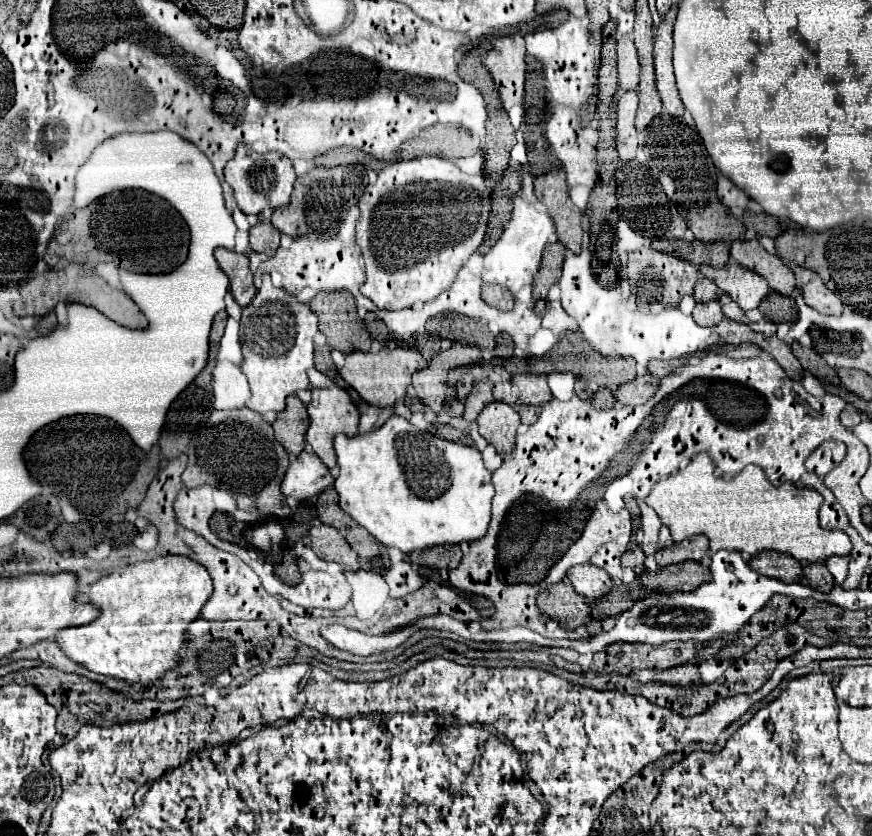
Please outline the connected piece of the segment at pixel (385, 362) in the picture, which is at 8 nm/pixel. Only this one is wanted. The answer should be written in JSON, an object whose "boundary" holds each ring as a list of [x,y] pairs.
{"boundary":[[[394,348],[382,354],[362,354],[352,352],[346,356],[346,364],[340,370],[340,376],[346,380],[348,386],[352,386],[364,402],[378,406],[378,408],[394,408],[394,404],[406,396],[406,388],[410,386],[410,378],[414,372],[426,368],[428,362],[422,358],[422,354],[416,352],[416,348]]]}

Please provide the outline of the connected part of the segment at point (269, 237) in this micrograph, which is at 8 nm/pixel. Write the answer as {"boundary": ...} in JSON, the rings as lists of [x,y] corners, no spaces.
{"boundary":[[[260,220],[250,230],[250,246],[254,252],[264,252],[272,256],[278,250],[278,242],[280,242],[280,232],[270,224],[270,220]]]}

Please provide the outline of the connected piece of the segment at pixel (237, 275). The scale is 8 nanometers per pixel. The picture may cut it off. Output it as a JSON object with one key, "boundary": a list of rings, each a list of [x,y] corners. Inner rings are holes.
{"boundary":[[[218,248],[216,250],[216,262],[226,272],[230,280],[230,292],[234,300],[244,308],[254,298],[256,290],[252,284],[252,272],[250,272],[250,260],[244,254]]]}

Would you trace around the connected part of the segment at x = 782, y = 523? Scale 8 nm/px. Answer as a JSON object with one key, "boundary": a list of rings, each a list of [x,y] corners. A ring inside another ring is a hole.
{"boundary":[[[698,454],[686,468],[678,474],[672,474],[666,480],[660,480],[652,494],[646,498],[646,504],[656,510],[662,524],[670,528],[672,540],[682,542],[694,534],[704,534],[710,540],[710,552],[718,550],[738,550],[748,554],[758,554],[762,550],[776,550],[794,556],[796,560],[806,562],[824,562],[830,556],[848,556],[852,552],[850,538],[840,530],[824,530],[818,524],[818,510],[824,498],[816,490],[796,488],[794,484],[774,486],[766,478],[764,470],[758,466],[746,466],[736,478],[716,478],[714,464],[708,454]]]}

